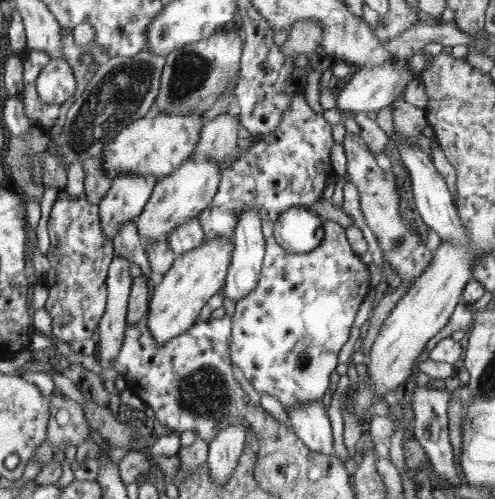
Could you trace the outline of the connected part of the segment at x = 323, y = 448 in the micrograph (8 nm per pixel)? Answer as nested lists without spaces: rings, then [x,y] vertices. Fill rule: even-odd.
[[[316,399],[312,402],[296,402],[296,405],[286,408],[286,415],[292,423],[294,432],[312,451],[317,451],[323,454],[334,455],[334,438],[332,437],[332,427],[330,420],[324,408],[322,399]]]

